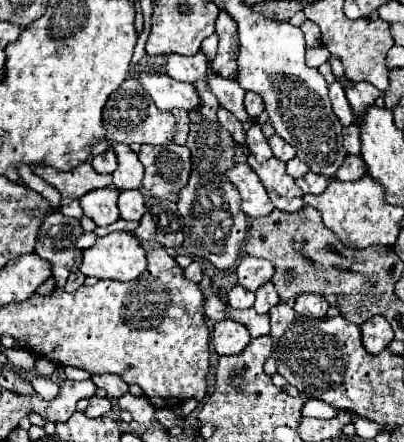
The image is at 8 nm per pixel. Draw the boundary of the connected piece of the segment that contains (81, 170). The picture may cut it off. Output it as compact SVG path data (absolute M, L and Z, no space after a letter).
M89 161L69 173L59 173L51 167L35 167L33 173L43 177L47 183L51 183L61 193L63 205L69 205L71 201L81 199L85 193L93 189L103 189L111 185L111 179L113 179L111 175L97 173Z

